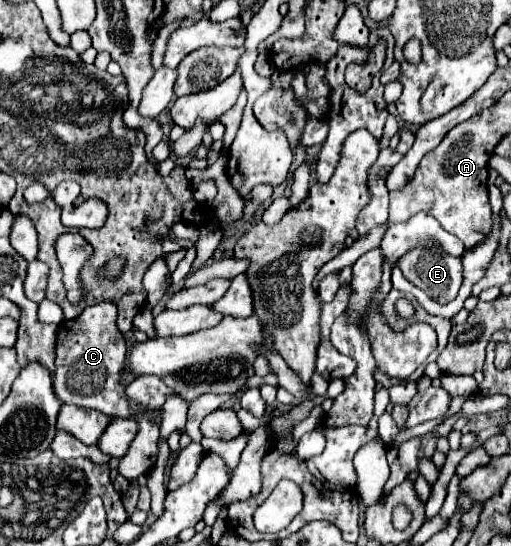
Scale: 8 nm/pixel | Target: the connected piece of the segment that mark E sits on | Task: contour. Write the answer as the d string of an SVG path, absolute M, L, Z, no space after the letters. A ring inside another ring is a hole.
M431 240L427 246L417 246L413 252L407 252L403 258L399 258L397 266L411 284L421 288L439 304L451 302L463 282L461 258L443 254L435 240Z

